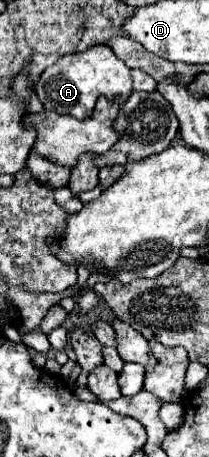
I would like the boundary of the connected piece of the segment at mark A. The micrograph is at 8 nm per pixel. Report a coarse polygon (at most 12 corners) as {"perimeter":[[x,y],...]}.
{"perimeter":[[105,47],[63,55],[35,85],[45,109],[85,119],[125,103],[131,69]]}

